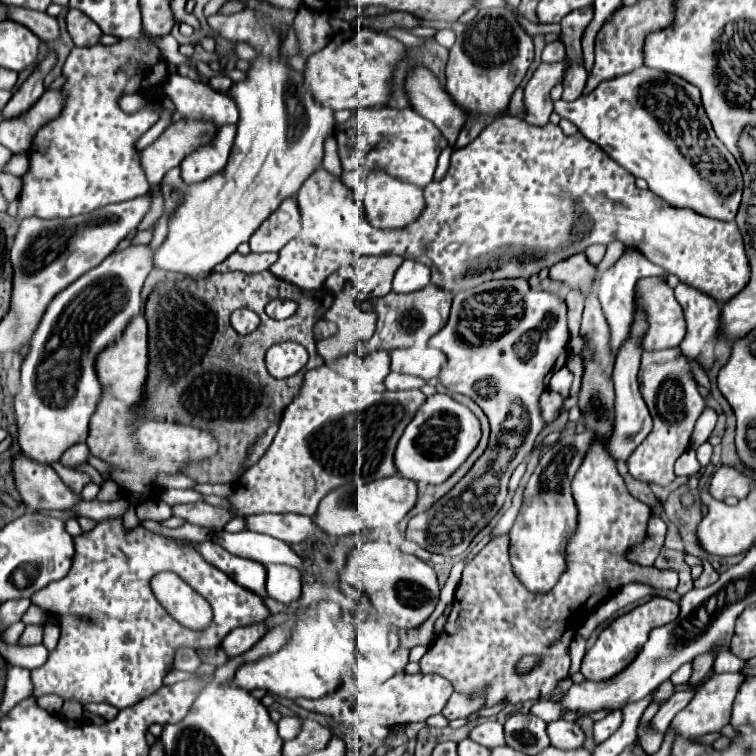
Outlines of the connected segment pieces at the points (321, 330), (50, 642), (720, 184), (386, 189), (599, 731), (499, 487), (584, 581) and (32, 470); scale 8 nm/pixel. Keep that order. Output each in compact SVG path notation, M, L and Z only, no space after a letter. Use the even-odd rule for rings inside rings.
M320 320L316 324L316 338L328 338L328 336L334 336L336 334L336 324L334 322L328 322L328 320Z
M46 624L46 632L44 632L44 646L48 650L54 650L56 648L56 642L58 642L58 636L60 636L60 628L56 624Z
M644 66L634 72L624 74L620 78L606 80L594 92L590 92L588 96L580 96L574 102L556 100L554 112L560 114L560 118L576 124L578 130L590 142L598 144L612 160L616 160L632 176L644 178L648 182L650 190L656 196L668 200L668 204L672 204L676 208L692 208L694 212L698 212L702 216L710 216L710 218L724 220L724 222L734 220L734 216L738 212L740 196L742 196L742 172L740 172L740 166L736 164L734 156L726 148L720 146L716 150L708 150L706 138L698 140L700 144L696 144L694 134L690 134L690 130L694 130L694 126L710 122L702 108L700 90L696 86L692 86L690 82L682 80L680 76L666 74L666 72Z
M372 172L368 176L368 194L364 200L364 210L366 210L366 218L372 226L384 228L384 230L404 228L404 226L412 224L416 218L420 218L424 208L426 208L426 202L422 196L422 188L400 182L400 180L388 176L388 174L382 174L382 172Z
M612 710L610 714L606 714L606 718L598 720L594 724L594 738L596 742L604 742L608 736L612 736L622 724L622 710Z
M526 278L488 280L454 296L448 324L428 344L442 350L448 358L448 364L438 376L440 382L450 392L470 396L490 418L492 434L488 450L472 470L428 512L408 522L408 540L434 554L462 556L474 536L496 516L506 500L508 480L514 468L530 454L540 434L538 398L548 386L550 372L566 364L568 342L566 302L554 292L532 290ZM512 404L526 408L526 422L512 422Z
M602 444L590 448L584 464L580 466L580 470L576 472L572 480L572 488L574 488L576 508L578 508L578 526L576 526L572 540L568 540L568 546L566 546L566 572L562 572L552 592L536 594L520 586L520 580L516 580L516 574L512 572L512 564L508 558L508 534L502 534L490 540L472 558L472 562L466 564L460 586L456 590L452 612L446 618L442 632L432 640L428 652L420 660L422 672L444 676L454 686L454 692L464 692L466 696L484 692L484 700L486 700L484 708L492 708L498 704L520 704L526 700L550 698L558 682L568 676L570 644L576 636L576 630L580 628L582 618L586 618L586 614L592 614L596 606L600 606L614 592L618 592L622 586L632 584L632 582L646 584L656 590L676 590L678 586L676 572L658 570L654 566L640 566L628 560L628 552L632 552L632 548L640 544L646 536L646 528L648 528L652 510L644 502L630 496L622 476L616 470L614 460L608 456ZM524 656L536 656L538 664L532 670L520 674L516 664Z
M16 456L12 470L22 502L30 510L70 510L80 500L48 464Z

